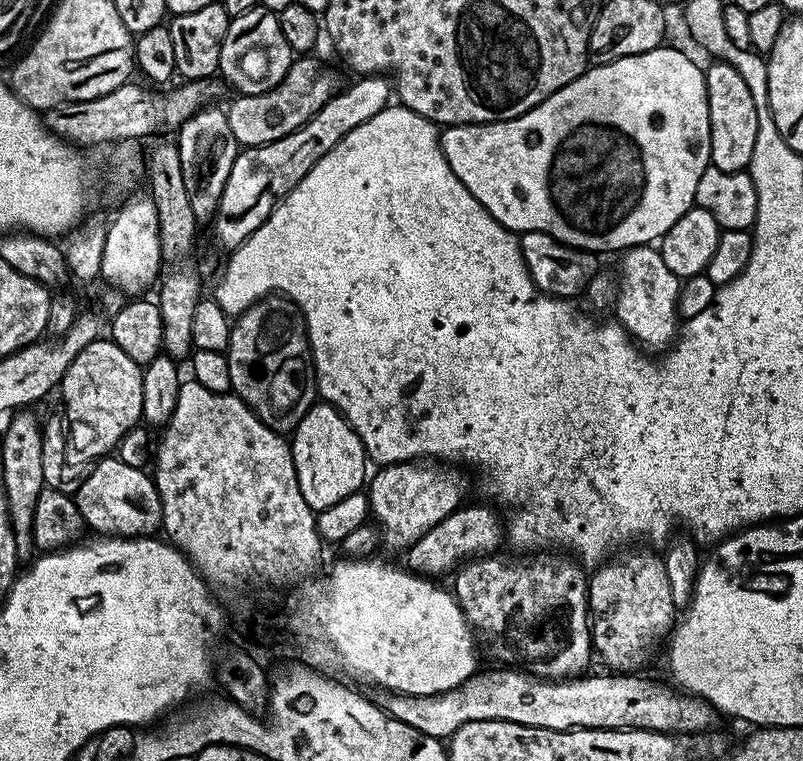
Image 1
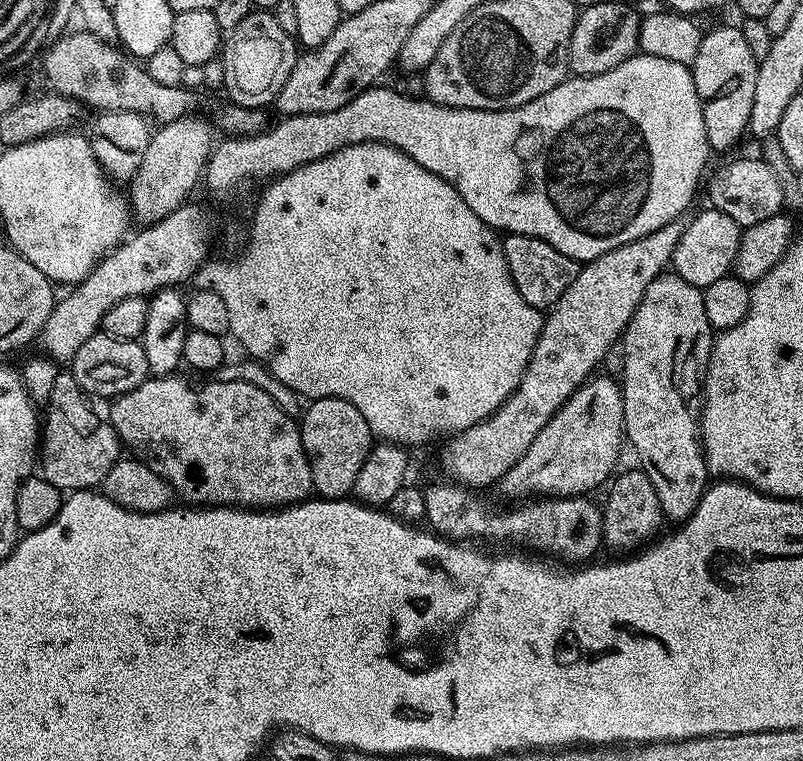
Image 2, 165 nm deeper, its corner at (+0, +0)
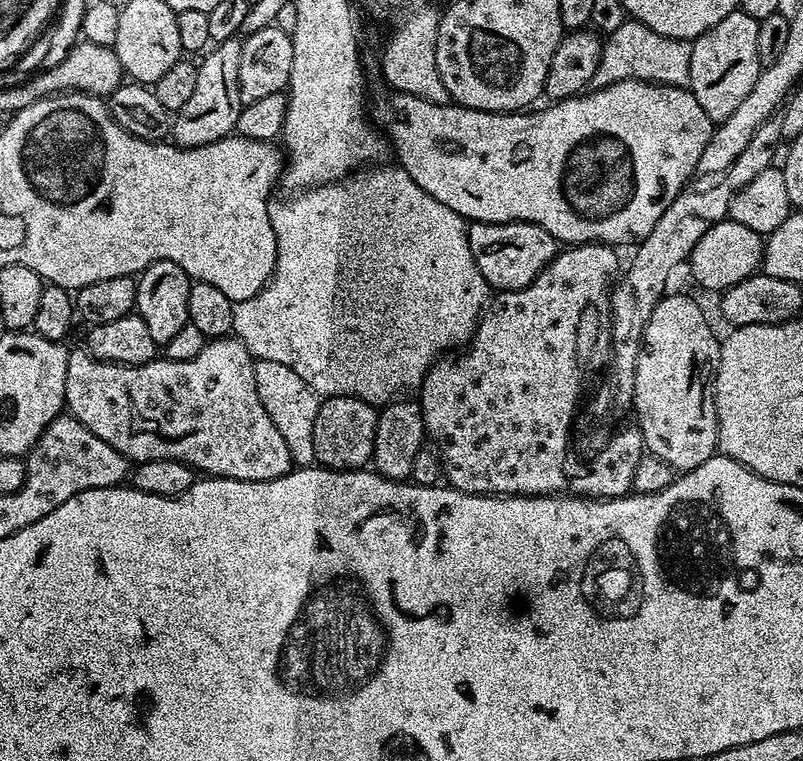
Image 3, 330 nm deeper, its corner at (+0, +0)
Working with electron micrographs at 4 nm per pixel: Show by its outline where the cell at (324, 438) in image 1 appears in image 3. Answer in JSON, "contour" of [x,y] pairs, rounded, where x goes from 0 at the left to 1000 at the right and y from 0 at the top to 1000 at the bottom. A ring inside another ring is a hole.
{"contour":[[[410,520],[391,549],[392,608],[406,615],[448,618],[462,606],[469,537],[440,520]]]}

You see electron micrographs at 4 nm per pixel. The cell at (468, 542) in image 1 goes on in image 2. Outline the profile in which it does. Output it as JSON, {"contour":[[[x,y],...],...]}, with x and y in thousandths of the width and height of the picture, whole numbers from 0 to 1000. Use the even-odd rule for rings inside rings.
{"contour":[[[742,491],[729,499],[726,507],[687,545],[685,555],[680,555],[680,560],[675,560],[675,565],[670,565],[670,576],[665,576],[665,581],[660,581],[660,591],[655,591],[655,597],[650,597],[650,602],[645,602],[645,607],[640,607],[640,612],[635,612],[635,618],[630,618],[630,623],[620,633],[620,641],[624,641],[628,647],[658,647],[653,649],[661,649],[667,654],[679,652],[725,652],[737,649],[741,641],[748,640],[747,643],[751,643],[763,629],[765,622],[768,619],[767,608],[772,604],[772,587],[778,587],[780,583],[777,572],[777,516],[768,501],[766,505],[760,495],[747,493]]]}

